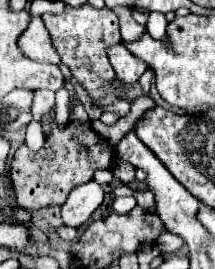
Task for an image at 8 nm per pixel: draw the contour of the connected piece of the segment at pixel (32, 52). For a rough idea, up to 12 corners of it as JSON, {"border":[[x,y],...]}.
{"border":[[33,17],[17,41],[33,61],[59,65],[41,17]]}

